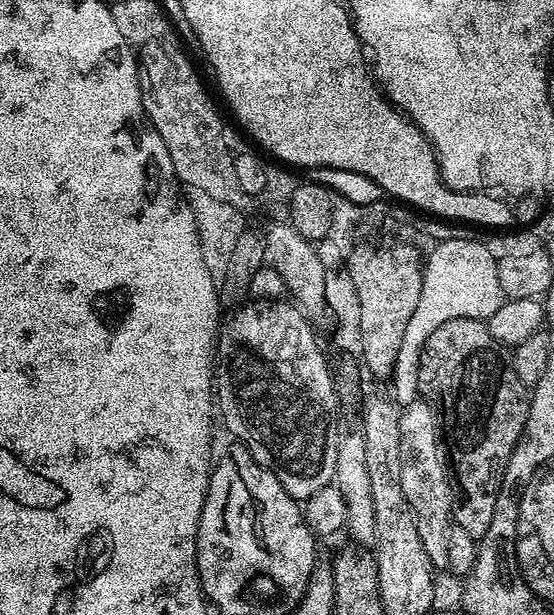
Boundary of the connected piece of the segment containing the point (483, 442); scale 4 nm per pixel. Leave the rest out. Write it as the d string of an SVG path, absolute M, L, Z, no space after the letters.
M464 317L443 323L423 343L419 389L422 394L430 393L425 394L430 398L441 397L439 420L455 478L452 524L474 539L485 537L509 460L527 423L527 386L516 377L510 354L493 338L488 324L476 317Z

